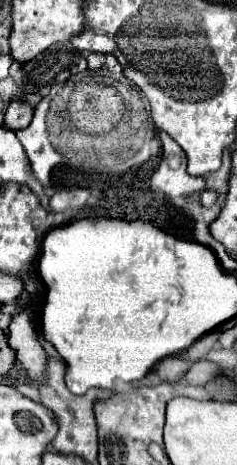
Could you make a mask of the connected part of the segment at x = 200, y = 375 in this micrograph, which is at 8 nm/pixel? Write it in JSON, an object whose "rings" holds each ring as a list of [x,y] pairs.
{"rings":[[[195,361],[185,377],[187,377],[187,381],[191,385],[205,385],[209,379],[215,379],[219,373],[221,373],[221,369],[215,363],[211,363],[211,361]]]}

